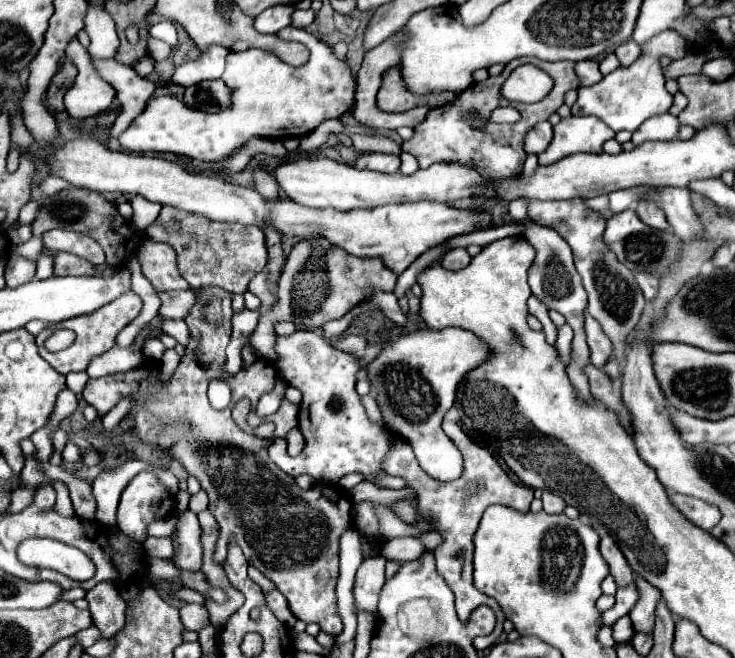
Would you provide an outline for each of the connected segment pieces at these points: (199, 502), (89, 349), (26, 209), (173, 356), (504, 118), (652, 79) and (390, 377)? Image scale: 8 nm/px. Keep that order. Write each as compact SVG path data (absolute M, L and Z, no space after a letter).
M198 491L196 495L192 495L192 499L190 499L190 511L200 513L200 511L204 511L206 507L208 507L208 495L206 495L204 491Z
M124 295L124 297L120 297L120 299L112 301L112 303L108 303L106 307L102 307L102 309L90 313L90 315L80 315L80 317L62 321L62 327L72 329L72 331L76 333L76 341L74 341L68 349L56 351L56 353L46 351L46 347L44 347L46 337L56 329L56 325L48 325L48 327L41 331L35 338L38 351L40 351L40 355L42 355L58 373L62 373L62 375L68 375L70 371L86 371L88 363L90 363L96 355L102 355L104 351L108 351L108 349L114 347L114 339L116 339L116 335L120 333L120 329L124 329L132 319L136 319L138 313L140 313L140 309L142 309L142 299L140 299L138 295Z
M30 201L30 203L26 203L24 207L22 207L22 211L20 211L20 223L22 225L26 225L26 223L32 223L34 219L36 219L36 215L38 215L38 209L40 209L40 203L38 201Z
M166 349L166 353L164 353L164 357L162 357L160 363L162 365L160 365L160 373L158 373L160 379L158 381L162 383L162 381L168 381L172 377L172 373L176 371L176 367L180 363L180 357L178 357L178 353L174 349Z
M502 107L492 113L492 119L494 123L516 123L520 119L520 113L514 107Z
M662 31L656 35L656 39L650 39L640 47L642 53L636 63L630 67L618 67L592 87L580 87L578 101L572 105L572 115L594 115L602 119L612 131L636 131L652 115L668 113L674 97L664 87L666 79L660 67L660 57L684 57L688 49L688 41L676 35L676 31Z
M448 327L440 331L418 329L402 337L392 337L386 343L386 349L368 365L368 377L372 383L372 391L376 391L374 397L380 405L384 423L392 427L392 431L400 433L404 439L410 441L420 467L438 481L452 481L462 475L462 455L458 447L450 441L450 437L442 431L440 427L442 417L452 407L456 399L456 389L464 379L464 375L476 369L484 359L488 359L490 353L492 353L490 347L468 329L458 329L458 327Z

